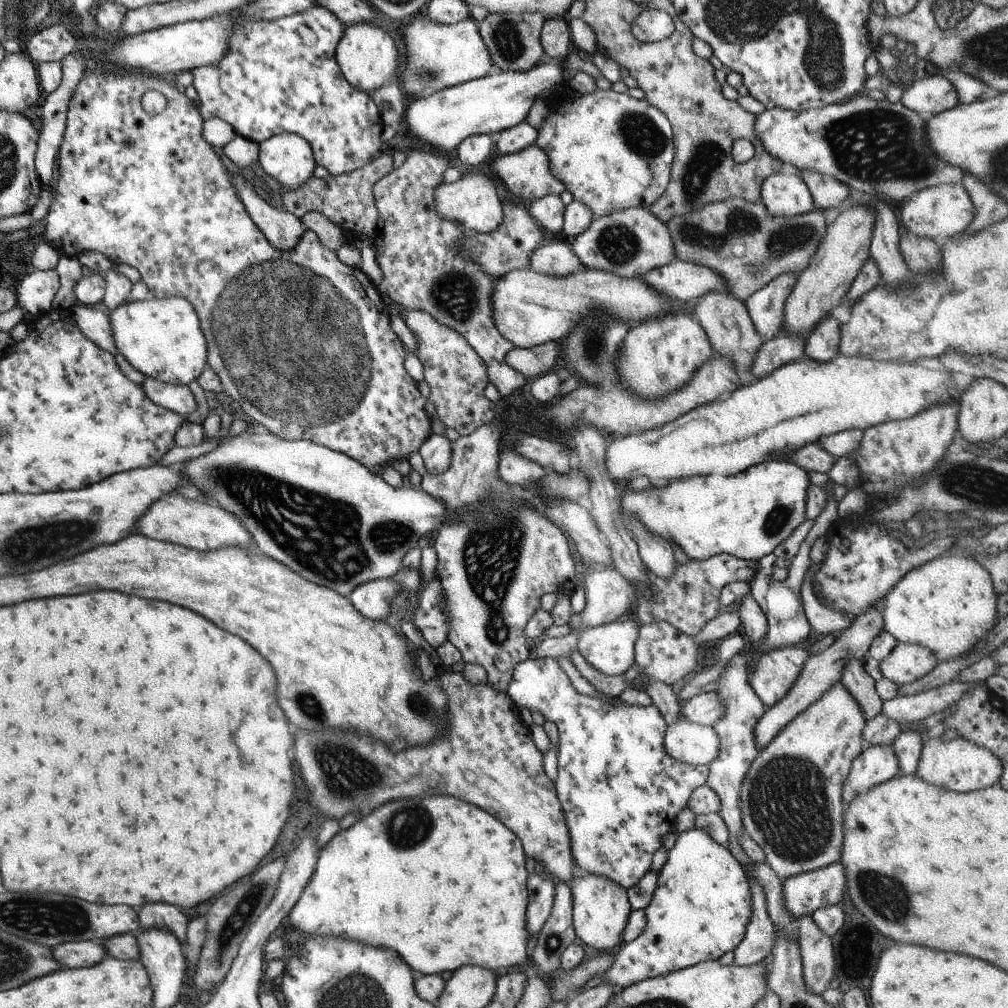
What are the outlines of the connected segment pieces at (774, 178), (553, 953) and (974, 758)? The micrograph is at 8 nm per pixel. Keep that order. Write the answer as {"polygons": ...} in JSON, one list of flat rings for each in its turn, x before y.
{"polygons":[[[774,173,760,187,760,202,770,216,795,217,814,209,813,198,798,174]],[[557,882,549,916,536,934,535,946,529,958,543,972,543,976,548,976,548,972,560,966,560,954,575,937,572,894,567,883]],[[956,737,949,742,941,738,925,739,915,775,923,782,933,784,937,788,951,790,957,794,969,794,998,784,1001,777,1001,764,989,750,963,738]]]}

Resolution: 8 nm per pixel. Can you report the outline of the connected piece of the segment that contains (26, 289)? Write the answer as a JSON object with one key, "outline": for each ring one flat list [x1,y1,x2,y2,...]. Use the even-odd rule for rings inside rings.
{"outline":[[55,270,31,272,15,283,17,304,28,316,40,317,51,310,51,302,59,288]]}

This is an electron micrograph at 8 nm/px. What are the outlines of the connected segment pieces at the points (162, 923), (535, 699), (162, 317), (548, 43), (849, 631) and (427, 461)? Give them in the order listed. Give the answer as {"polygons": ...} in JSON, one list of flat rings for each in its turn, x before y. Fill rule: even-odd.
{"polygons":[[[153,902,153,904,143,904,141,908,136,909,136,912,138,926,141,930,151,927,169,929,182,946,188,920,179,908,171,906,171,904]],[[533,657,517,663,506,692,515,705,536,708,557,728,557,776,553,784,567,826,573,864,578,871,605,876,625,890,634,886,648,872,653,853,662,846,662,836,674,830,676,815,687,807,691,792,705,785,708,766,671,760,663,748,666,725,654,707,628,706,620,700,615,704,601,696,578,693,559,668,557,658]],[[185,298,129,300,109,312,109,329,117,353,148,378,188,386,207,365,207,342,199,318]],[[551,18,541,26,540,44,542,53,559,60,571,49,570,31,566,18]],[[874,605,869,606,865,612,857,614,851,620,851,624,847,626,841,633,839,633,833,644,828,646,821,652,808,657,806,663,803,664,803,670,799,672,793,686,789,688,789,692,785,694,784,698,779,700,775,706,766,708,765,714,759,718,759,722,753,728,753,736,755,736,755,744,757,744,758,751,764,748,773,740,775,736,795,717,799,712,803,712,807,706,813,704,815,700,821,698,825,694,827,688,831,688,831,684,840,682,841,672,843,666,851,660,851,658,865,657,868,654,869,646,873,638,883,631,883,618]],[[431,432,430,436,418,449,425,471,432,475,439,475,449,467,451,459,451,444,445,436,439,436]]]}

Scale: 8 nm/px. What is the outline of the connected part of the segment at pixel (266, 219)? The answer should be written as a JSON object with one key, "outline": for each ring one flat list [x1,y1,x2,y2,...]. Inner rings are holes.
{"outline":[[230,175,230,178,249,219,265,240,279,252,291,250,305,234,306,228,300,220,293,214,281,208,273,208,271,203,260,200,245,178,236,175]]}

